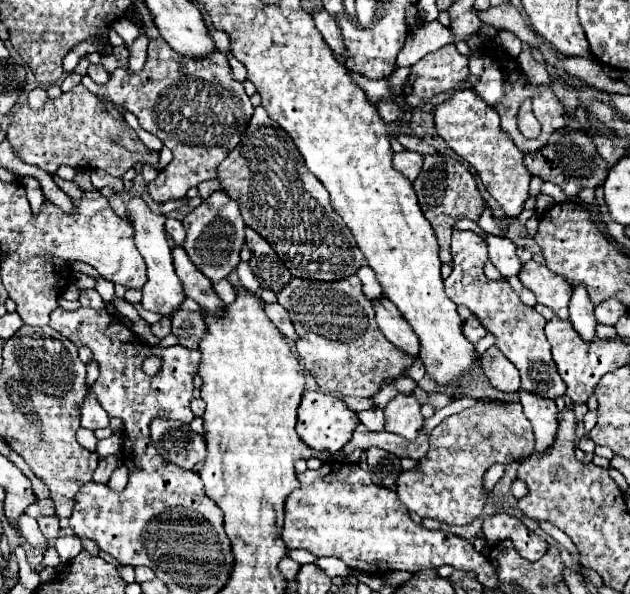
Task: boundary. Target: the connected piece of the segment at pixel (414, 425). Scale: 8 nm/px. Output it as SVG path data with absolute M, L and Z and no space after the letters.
M398 394L394 400L388 402L384 408L386 416L386 430L398 436L404 436L408 440L414 440L422 428L422 414L420 414L420 404L414 396L404 396Z

